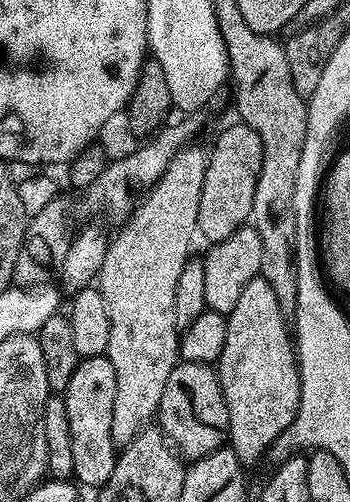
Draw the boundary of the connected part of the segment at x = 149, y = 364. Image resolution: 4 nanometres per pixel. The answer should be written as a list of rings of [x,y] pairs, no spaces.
[[[194,143],[187,144],[172,159],[172,163],[168,165],[164,175],[154,185],[150,186],[146,197],[142,202],[133,206],[132,212],[125,218],[126,226],[118,233],[118,238],[109,242],[106,257],[102,260],[102,268],[97,274],[96,281],[102,291],[102,298],[108,307],[108,315],[110,316],[110,334],[108,335],[108,343],[106,344],[105,357],[112,363],[112,367],[116,371],[116,407],[112,409],[112,439],[115,446],[125,447],[128,443],[132,443],[132,439],[144,428],[147,428],[155,420],[158,408],[160,407],[160,395],[164,395],[164,387],[168,383],[168,375],[172,375],[175,365],[179,364],[178,356],[178,338],[180,336],[180,318],[176,309],[176,287],[180,279],[180,271],[184,271],[186,262],[191,260],[190,244],[196,238],[196,226],[198,224],[198,204],[200,203],[200,191],[204,187],[204,175],[208,171],[208,163],[210,162],[210,154],[204,148],[201,149]]]

